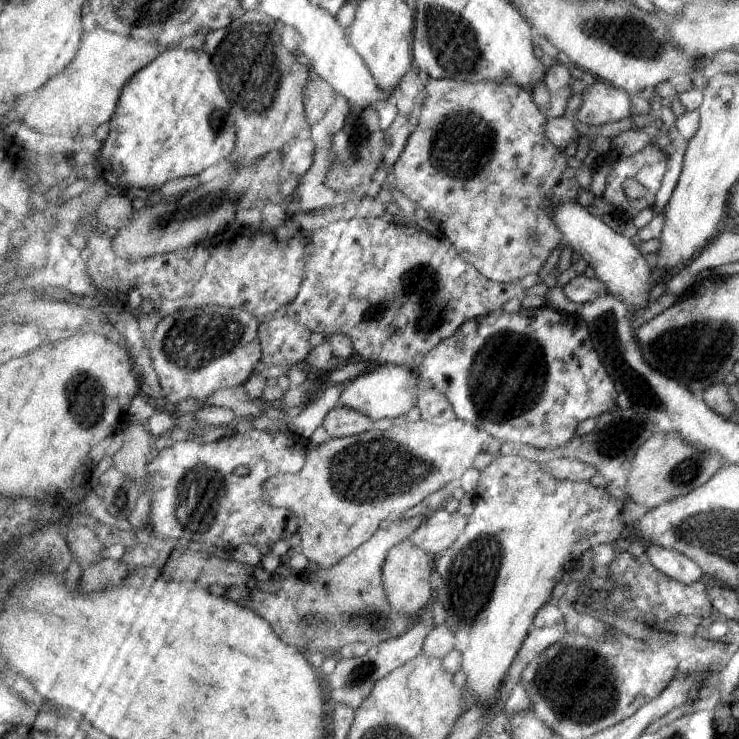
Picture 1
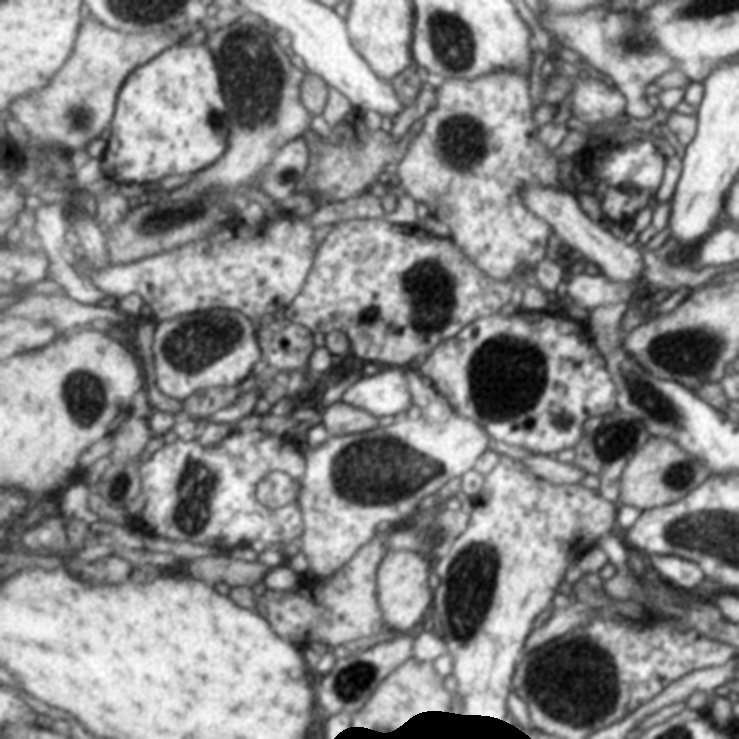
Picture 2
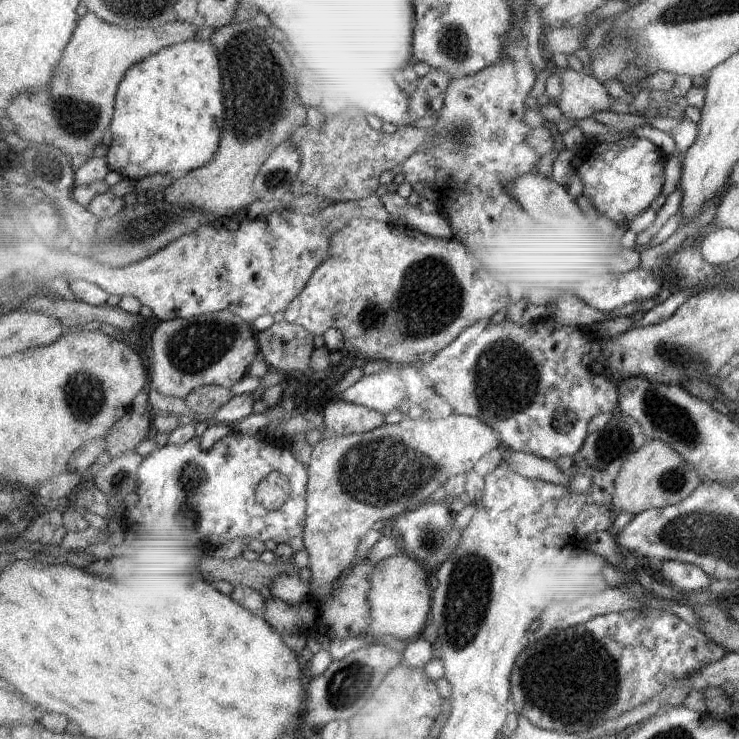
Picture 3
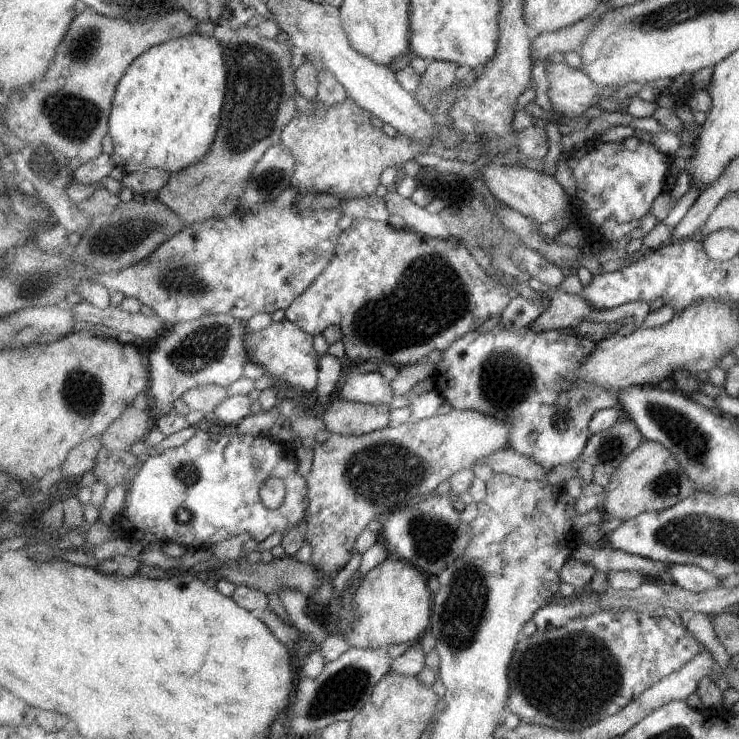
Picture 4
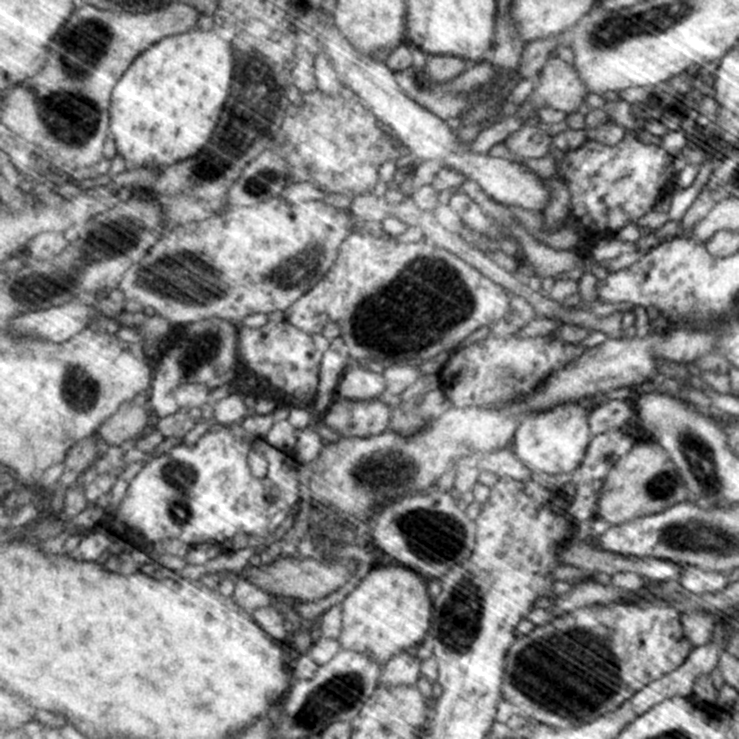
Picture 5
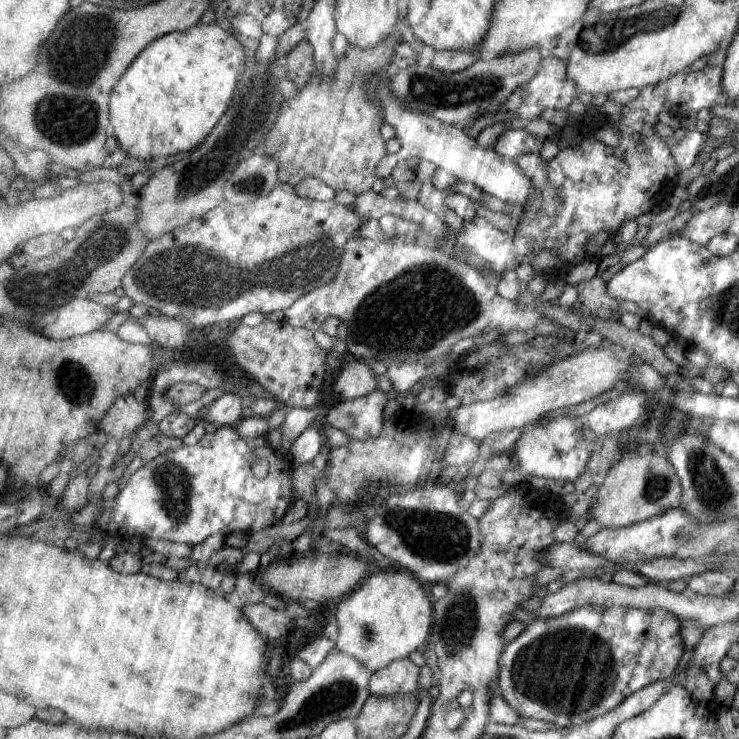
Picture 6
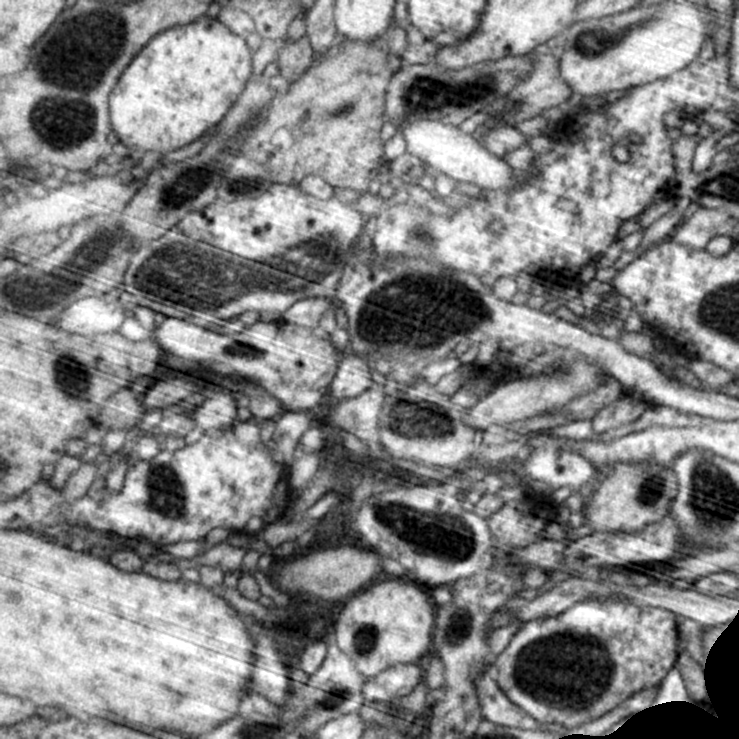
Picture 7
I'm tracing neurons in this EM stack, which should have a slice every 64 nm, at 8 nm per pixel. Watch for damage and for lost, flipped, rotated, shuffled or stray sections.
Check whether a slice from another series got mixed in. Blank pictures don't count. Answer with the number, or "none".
none

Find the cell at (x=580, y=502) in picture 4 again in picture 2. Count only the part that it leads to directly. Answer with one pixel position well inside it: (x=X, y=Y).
(x=606, y=452)

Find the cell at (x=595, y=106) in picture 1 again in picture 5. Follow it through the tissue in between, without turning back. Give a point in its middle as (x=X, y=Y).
(x=561, y=87)

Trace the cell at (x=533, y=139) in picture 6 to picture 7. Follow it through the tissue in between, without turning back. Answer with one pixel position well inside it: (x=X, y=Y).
(x=501, y=141)

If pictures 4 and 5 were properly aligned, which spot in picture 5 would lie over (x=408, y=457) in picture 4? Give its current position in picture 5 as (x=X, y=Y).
(x=408, y=457)

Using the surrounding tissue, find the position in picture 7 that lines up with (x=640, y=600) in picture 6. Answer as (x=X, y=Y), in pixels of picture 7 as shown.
(x=640, y=600)

